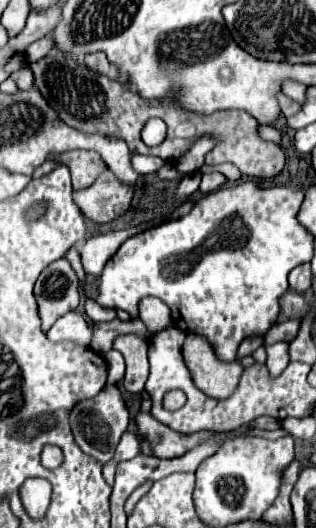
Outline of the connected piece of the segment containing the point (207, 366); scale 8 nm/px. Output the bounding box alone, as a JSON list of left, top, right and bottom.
[182,334,242,398]

